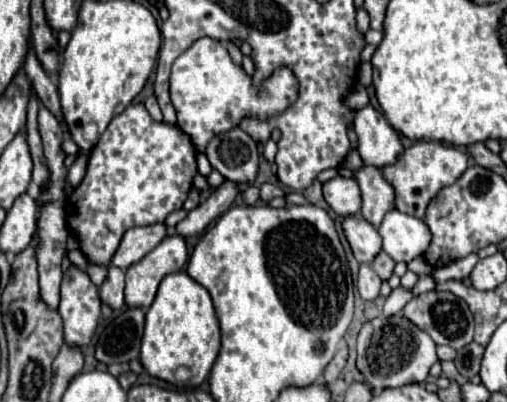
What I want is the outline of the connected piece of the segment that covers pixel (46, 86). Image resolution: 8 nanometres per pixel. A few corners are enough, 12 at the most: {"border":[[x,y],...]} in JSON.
{"border":[[34,52],[24,64],[40,102],[62,122],[56,80]]}

